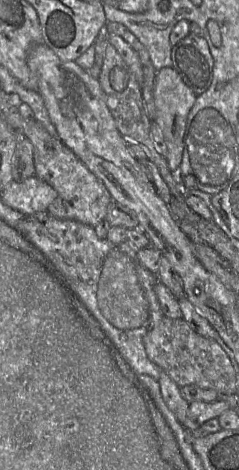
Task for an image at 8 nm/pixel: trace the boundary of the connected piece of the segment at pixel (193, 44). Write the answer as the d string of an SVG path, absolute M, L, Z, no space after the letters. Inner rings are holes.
M194 33L188 34L171 50L172 67L196 96L211 85L214 60L206 39Z

